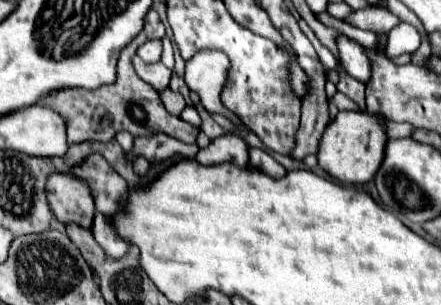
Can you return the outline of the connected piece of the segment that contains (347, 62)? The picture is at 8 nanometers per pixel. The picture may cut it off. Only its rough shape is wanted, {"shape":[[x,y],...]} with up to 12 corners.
{"shape":[[338,40],[342,68],[370,80],[370,60],[358,42]]}

